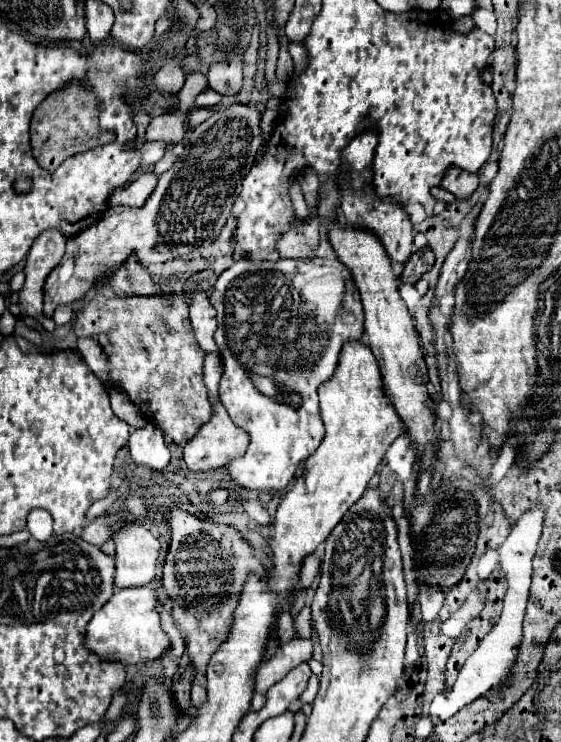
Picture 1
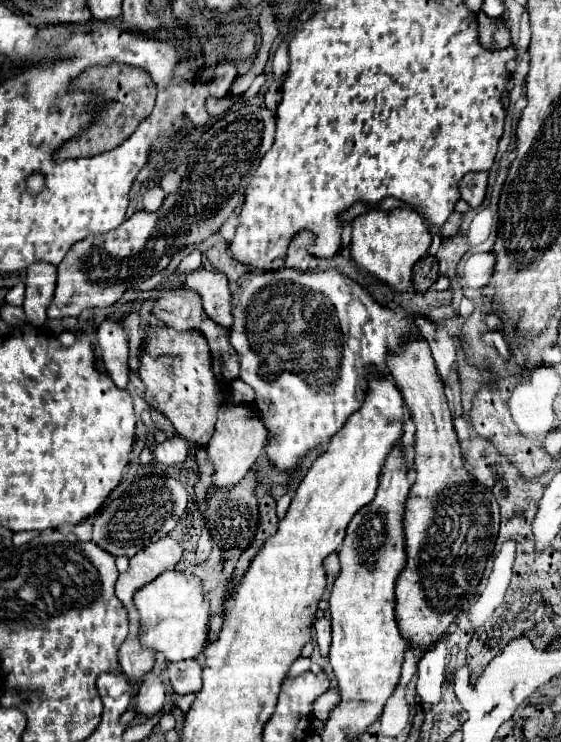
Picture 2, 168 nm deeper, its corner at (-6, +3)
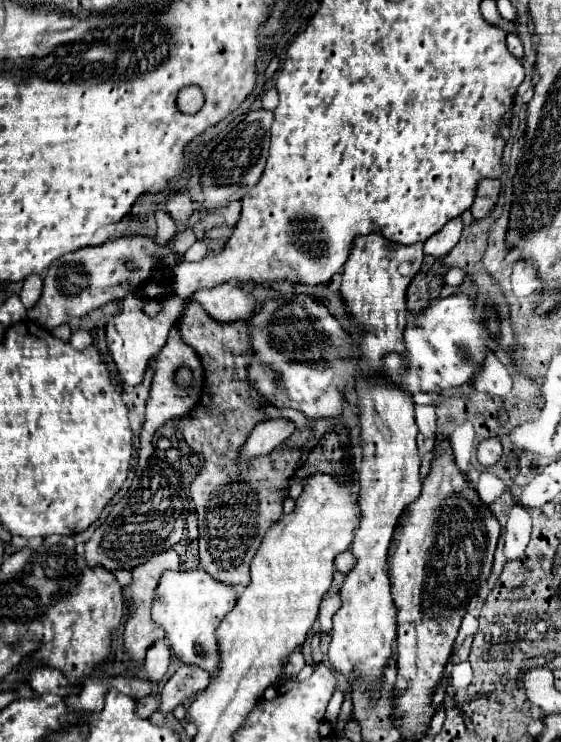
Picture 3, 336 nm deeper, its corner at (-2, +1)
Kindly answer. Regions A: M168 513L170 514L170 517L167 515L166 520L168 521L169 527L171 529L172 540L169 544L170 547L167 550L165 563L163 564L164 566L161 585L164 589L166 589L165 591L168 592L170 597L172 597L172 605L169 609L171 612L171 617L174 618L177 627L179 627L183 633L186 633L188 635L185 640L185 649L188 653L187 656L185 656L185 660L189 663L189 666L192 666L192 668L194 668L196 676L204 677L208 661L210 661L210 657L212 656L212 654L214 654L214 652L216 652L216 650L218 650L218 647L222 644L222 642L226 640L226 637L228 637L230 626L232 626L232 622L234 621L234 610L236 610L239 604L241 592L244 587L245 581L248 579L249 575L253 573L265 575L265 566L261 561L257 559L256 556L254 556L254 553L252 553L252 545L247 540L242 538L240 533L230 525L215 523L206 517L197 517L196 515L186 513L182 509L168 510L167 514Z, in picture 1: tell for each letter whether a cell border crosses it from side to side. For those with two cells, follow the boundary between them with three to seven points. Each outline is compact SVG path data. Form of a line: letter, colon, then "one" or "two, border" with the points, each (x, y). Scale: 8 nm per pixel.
A: one

